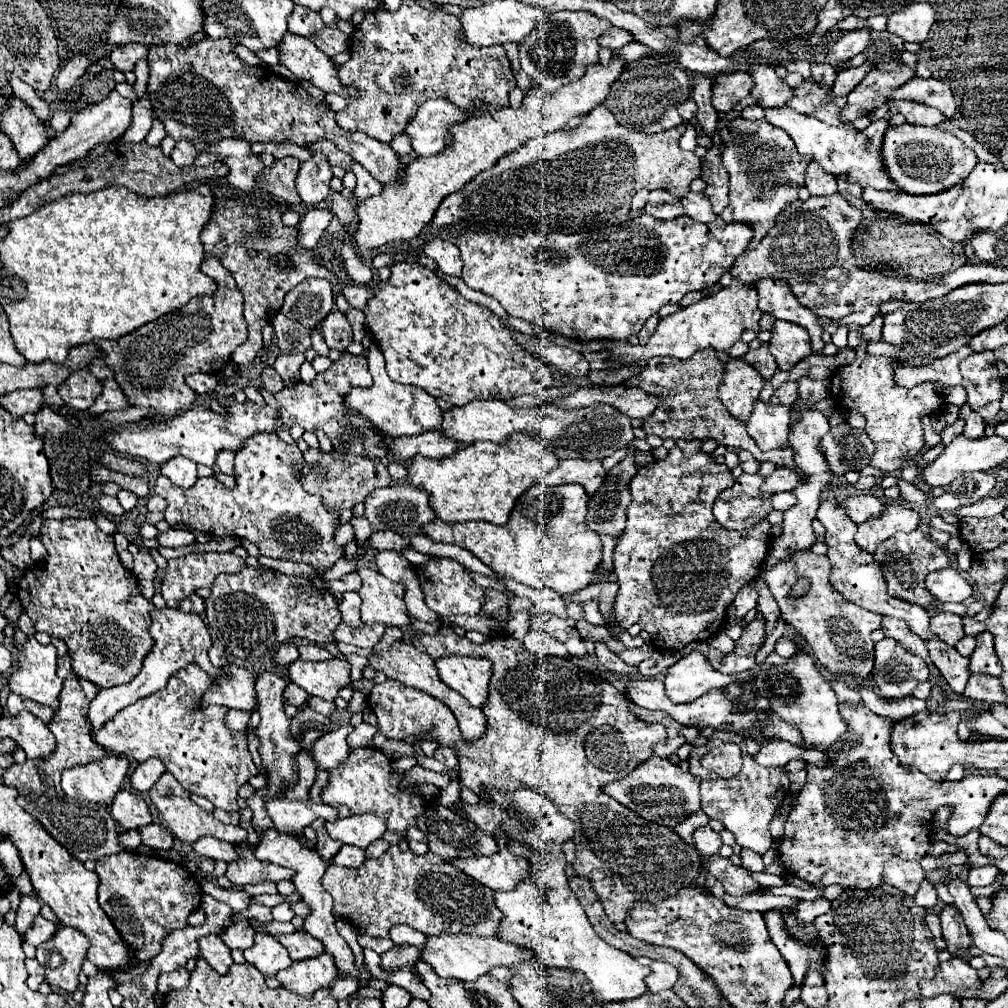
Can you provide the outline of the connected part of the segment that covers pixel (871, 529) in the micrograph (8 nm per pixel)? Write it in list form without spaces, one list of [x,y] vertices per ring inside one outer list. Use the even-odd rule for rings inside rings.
[[[885,504],[881,516],[873,516],[865,524],[859,524],[855,542],[861,546],[861,550],[873,554],[877,544],[895,532],[913,532],[919,526],[919,520],[921,516],[913,508],[905,508],[901,504]]]

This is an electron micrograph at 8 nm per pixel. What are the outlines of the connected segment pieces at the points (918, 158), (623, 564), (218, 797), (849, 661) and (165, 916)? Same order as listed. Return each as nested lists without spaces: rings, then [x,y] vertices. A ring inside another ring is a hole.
[[[889,126],[885,132],[883,160],[891,180],[907,194],[929,194],[945,192],[953,184],[961,184],[965,176],[979,164],[979,158],[959,138],[945,134],[931,126]]]
[[[677,440],[665,460],[655,460],[651,466],[641,466],[631,480],[633,502],[627,508],[627,528],[613,552],[613,572],[619,584],[615,598],[615,616],[621,628],[639,624],[653,636],[659,650],[683,650],[683,646],[707,640],[717,634],[725,622],[727,606],[737,590],[753,582],[769,550],[769,520],[761,520],[753,528],[731,532],[721,528],[713,516],[717,496],[735,484],[731,470],[717,464],[701,450],[699,440]]]
[[[189,664],[189,668],[175,672],[169,678],[169,684],[153,696],[141,698],[119,710],[101,732],[95,732],[93,740],[105,750],[109,748],[111,752],[127,754],[137,762],[157,756],[185,790],[205,796],[215,808],[227,812],[239,810],[237,790],[249,782],[249,778],[257,776],[259,770],[247,750],[247,734],[225,726],[225,714],[229,708],[201,708],[201,696],[213,686],[213,676],[209,676],[199,664]]]
[[[797,552],[793,560],[779,562],[773,570],[763,572],[765,582],[769,584],[781,614],[787,624],[791,624],[801,638],[807,640],[815,658],[833,674],[855,674],[865,680],[873,670],[873,642],[871,632],[879,628],[881,614],[859,608],[857,604],[845,600],[835,588],[829,584],[831,564],[827,556],[817,556],[813,552]],[[799,578],[809,580],[809,590],[801,596],[789,596],[793,584]]]
[[[119,852],[103,856],[95,862],[95,872],[101,878],[99,904],[117,926],[123,940],[135,948],[141,962],[161,952],[163,940],[175,930],[185,928],[189,914],[201,906],[201,886],[183,864],[163,860],[149,854]]]

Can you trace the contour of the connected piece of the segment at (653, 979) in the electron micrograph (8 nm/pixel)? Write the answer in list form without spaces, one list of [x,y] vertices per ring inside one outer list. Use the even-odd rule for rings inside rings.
[[[653,962],[651,964],[651,974],[645,980],[647,980],[649,992],[657,994],[661,990],[673,988],[677,978],[679,978],[679,972],[671,964],[667,964],[667,962]]]

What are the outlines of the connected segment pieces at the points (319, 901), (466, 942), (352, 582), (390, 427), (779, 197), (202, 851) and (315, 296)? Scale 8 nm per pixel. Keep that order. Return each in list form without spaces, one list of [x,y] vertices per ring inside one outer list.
[[[275,828],[271,830],[265,830],[265,834],[261,834],[261,846],[263,848],[255,848],[255,856],[259,860],[267,860],[267,862],[273,862],[273,864],[279,864],[283,868],[291,868],[295,872],[293,876],[293,884],[297,888],[297,892],[301,894],[301,900],[307,902],[307,906],[311,908],[311,914],[305,918],[305,930],[319,938],[323,944],[325,944],[325,952],[331,954],[335,958],[335,964],[337,964],[337,970],[339,970],[339,978],[353,978],[353,980],[359,980],[359,968],[355,966],[355,956],[349,948],[349,944],[339,936],[339,932],[335,930],[335,916],[331,912],[333,908],[333,900],[331,896],[323,890],[321,886],[321,878],[327,870],[327,862],[319,856],[317,850],[309,850],[305,848],[295,836],[291,834],[281,834],[277,832]]]
[[[469,934],[429,936],[425,952],[421,954],[421,960],[425,960],[441,978],[457,978],[457,980],[477,980],[495,966],[519,966],[529,958],[531,958],[529,948],[519,948],[517,944],[505,942],[501,938],[479,938]]]
[[[357,572],[347,574],[341,580],[333,580],[333,582],[321,582],[319,576],[310,578],[309,581],[317,588],[325,588],[331,592],[357,592],[361,588],[361,578]]]
[[[377,346],[369,348],[367,360],[369,360],[369,372],[375,378],[375,384],[369,388],[353,388],[345,398],[349,408],[361,412],[361,416],[371,420],[375,428],[379,428],[383,434],[393,438],[421,434],[441,426],[443,410],[439,408],[437,400],[429,396],[429,392],[425,392],[423,388],[413,388],[413,386],[403,386],[399,382],[393,382],[385,372],[385,358]]]
[[[733,118],[727,126],[719,128],[719,134],[723,144],[721,160],[729,172],[729,204],[733,206],[733,220],[753,228],[749,248],[757,248],[769,228],[777,222],[781,208],[799,198],[799,190],[805,184],[805,168],[811,164],[811,156],[801,158],[789,134],[767,120]]]
[[[211,836],[199,838],[199,840],[193,844],[193,850],[195,850],[197,856],[209,858],[209,860],[215,860],[215,862],[223,860],[223,862],[231,864],[233,860],[237,860],[237,846],[235,846],[235,844],[229,844],[229,842],[211,838]]]
[[[307,278],[287,292],[281,312],[305,326],[319,324],[333,310],[333,290],[325,278]]]

